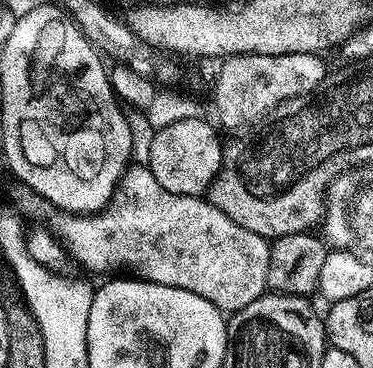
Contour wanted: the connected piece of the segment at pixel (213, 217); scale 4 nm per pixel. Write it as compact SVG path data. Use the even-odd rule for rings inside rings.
M133 164L120 180L115 196L103 211L93 215L69 215L63 211L51 214L51 228L70 239L69 248L84 265L92 269L102 269L111 261L135 261L145 269L143 276L160 285L178 287L210 299L214 307L225 314L236 313L242 307L254 303L254 299L264 296L268 289L268 268L270 267L269 238L254 235L246 227L238 227L230 215L218 211L212 202L203 196L174 195L166 191L158 179L149 171L148 166Z

